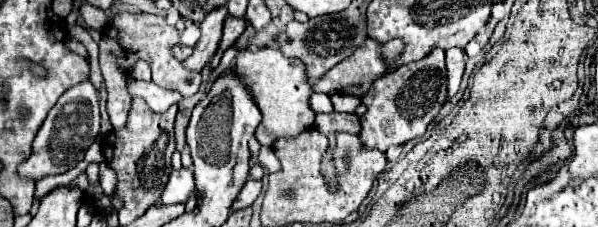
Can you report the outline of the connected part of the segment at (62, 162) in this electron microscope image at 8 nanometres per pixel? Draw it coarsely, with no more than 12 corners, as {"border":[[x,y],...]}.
{"border":[[92,82],[66,90],[38,130],[20,178],[84,160],[100,132]]}

